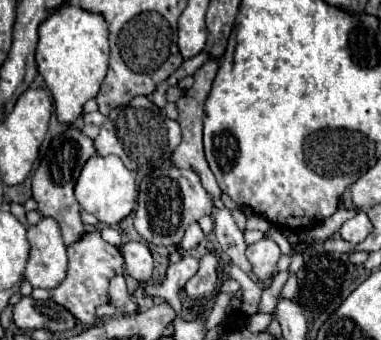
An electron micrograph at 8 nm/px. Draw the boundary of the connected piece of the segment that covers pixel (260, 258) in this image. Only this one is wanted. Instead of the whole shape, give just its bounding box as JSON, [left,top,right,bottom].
[247,240,281,282]

